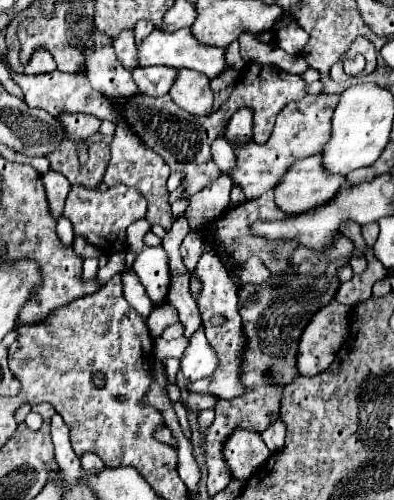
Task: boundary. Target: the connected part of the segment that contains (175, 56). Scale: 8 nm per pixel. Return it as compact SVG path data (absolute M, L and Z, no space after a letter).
M182 28L176 32L160 32L154 30L148 38L144 38L142 48L138 50L138 66L156 66L156 64L164 64L168 68L190 68L190 70L198 70L204 72L208 78L216 78L224 68L224 48L216 48L216 46L200 46L196 42L196 38L192 38L190 28Z

